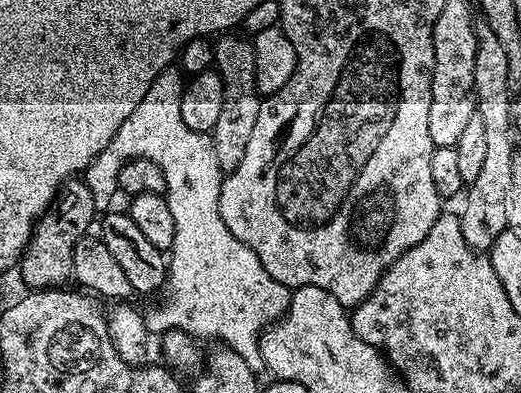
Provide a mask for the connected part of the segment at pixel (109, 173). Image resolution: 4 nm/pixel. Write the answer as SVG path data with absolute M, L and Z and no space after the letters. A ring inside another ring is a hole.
M170 68L159 72L151 88L147 88L147 96L139 100L135 112L131 112L131 116L127 116L127 120L119 124L119 132L115 132L111 144L107 144L107 148L103 148L103 152L99 152L99 156L91 160L91 164L83 172L83 180L87 188L91 188L91 196L97 207L105 208L112 200L113 194L118 193L119 168L123 168L125 162L131 162L134 158L146 158L159 164L165 177L165 199L167 204L171 204L171 217L175 219L175 244L167 254L169 295L158 310L145 314L145 323L150 335L160 336L166 330L182 330L198 340L218 338L218 343L239 352L239 356L247 360L247 368L261 372L265 370L265 361L261 355L262 334L278 320L284 319L289 308L291 290L290 287L279 284L279 280L275 280L271 272L263 268L259 256L255 256L255 252L251 252L247 244L237 240L231 234L231 228L223 224L219 212L223 171L219 168L219 160L215 160L212 137L209 134L193 132L191 128L187 128L187 124L183 124L181 101L184 91L185 82L180 69Z

